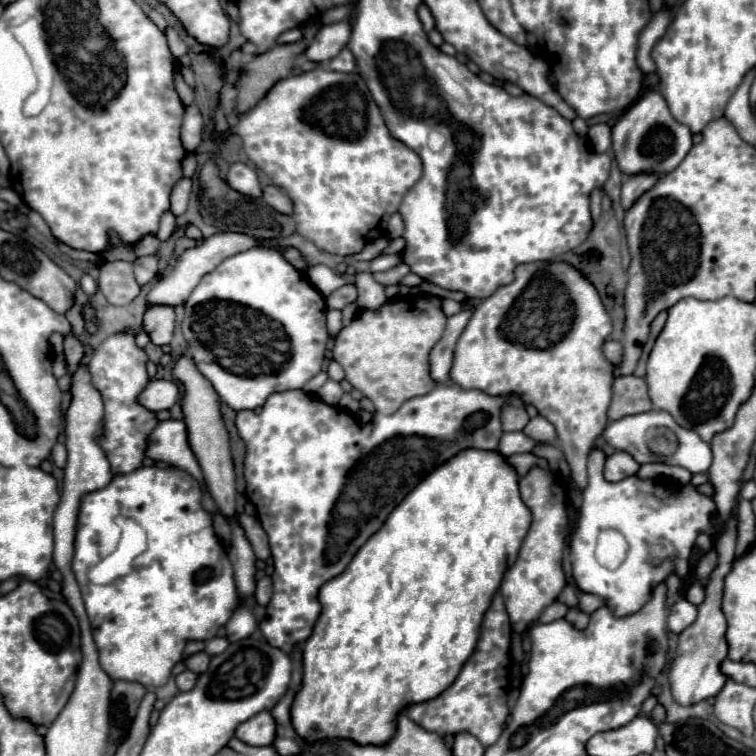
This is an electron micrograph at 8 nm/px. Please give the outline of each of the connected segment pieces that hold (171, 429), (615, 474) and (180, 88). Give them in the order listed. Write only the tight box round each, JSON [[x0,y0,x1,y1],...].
[[148,420,204,484],[604,452,640,482],[174,60,194,106]]

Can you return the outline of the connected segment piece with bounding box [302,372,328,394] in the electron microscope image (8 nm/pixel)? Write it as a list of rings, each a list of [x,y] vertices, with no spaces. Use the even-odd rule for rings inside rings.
[[[320,372],[320,374],[318,374],[318,376],[314,376],[312,380],[308,380],[308,382],[304,384],[304,388],[302,388],[302,390],[304,390],[304,392],[308,392],[308,394],[316,394],[316,392],[318,392],[318,388],[320,388],[326,380],[328,380],[328,374],[326,374],[326,372]]]

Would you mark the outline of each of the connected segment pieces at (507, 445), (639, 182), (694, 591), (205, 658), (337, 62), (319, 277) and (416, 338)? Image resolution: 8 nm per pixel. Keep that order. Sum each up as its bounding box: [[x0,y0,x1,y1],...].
[[498,432,540,456],[620,174,658,210],[686,582,706,606],[186,652,210,674],[328,48,356,72],[306,266,346,297],[332,296,446,414]]

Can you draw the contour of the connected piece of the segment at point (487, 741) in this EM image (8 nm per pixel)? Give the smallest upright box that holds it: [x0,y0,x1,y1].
[404,592,512,746]

